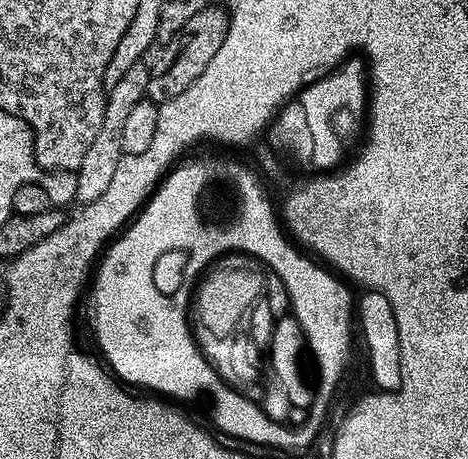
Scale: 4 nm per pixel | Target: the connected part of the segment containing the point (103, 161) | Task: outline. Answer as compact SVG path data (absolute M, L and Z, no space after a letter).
M140 62L137 66L132 66L117 82L117 86L113 86L106 93L107 105L105 106L105 114L101 118L101 130L97 130L89 150L85 150L85 158L81 158L81 166L75 172L77 178L75 200L80 205L95 202L109 186L109 181L117 170L117 162L121 162L125 155L121 146L121 133L125 127L125 117L133 110L133 106L137 106L139 100L146 97L148 82L148 65Z

